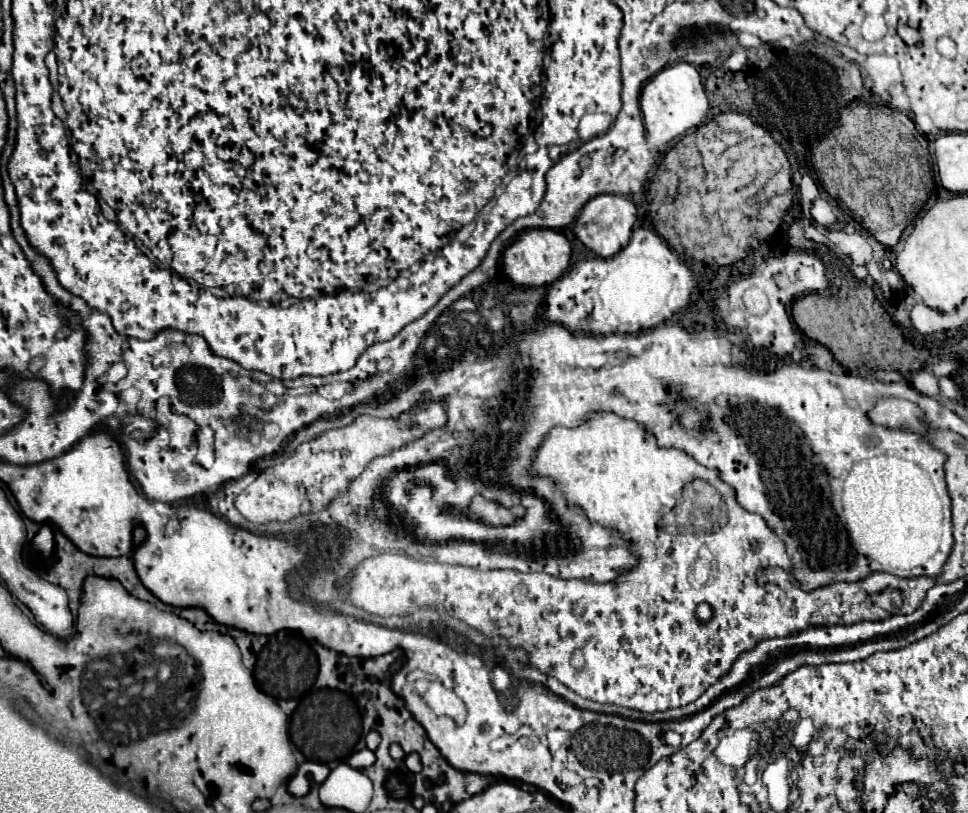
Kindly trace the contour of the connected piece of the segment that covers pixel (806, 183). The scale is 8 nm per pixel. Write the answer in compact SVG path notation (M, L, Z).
M804 175L799 185L799 191L801 194L801 212L803 216L810 217L810 220L812 220L812 216L810 214L810 207L819 196L819 190L817 188L817 185L809 175Z

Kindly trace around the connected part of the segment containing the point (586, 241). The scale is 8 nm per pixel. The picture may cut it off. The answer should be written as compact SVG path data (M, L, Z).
M600 194L582 208L576 220L574 234L584 246L594 250L598 256L610 258L612 254L616 254L616 250L620 250L620 246L628 244L634 222L636 222L636 206L630 200L616 194Z

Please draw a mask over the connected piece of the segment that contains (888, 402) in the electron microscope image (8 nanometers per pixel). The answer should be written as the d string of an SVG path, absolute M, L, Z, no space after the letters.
M882 398L874 410L868 414L872 422L888 426L888 428L900 428L906 426L914 432L926 432L922 426L922 412L916 404L904 402L900 398Z

